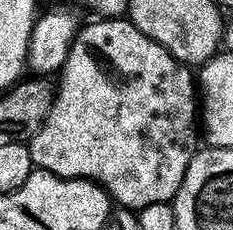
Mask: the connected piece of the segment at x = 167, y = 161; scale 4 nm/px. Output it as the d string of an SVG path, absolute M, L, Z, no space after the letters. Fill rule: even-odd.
M100 17L97 21L80 25L75 34L73 44L69 48L69 56L65 60L62 70L57 75L55 99L51 105L49 116L38 132L30 140L33 162L38 169L53 172L58 178L87 178L91 182L98 182L112 199L124 209L138 210L149 204L171 202L178 192L185 176L185 169L189 160L195 155L199 143L197 127L197 82L193 77L192 67L177 61L168 50L161 48L157 40L149 40L145 32L141 32L126 17Z

